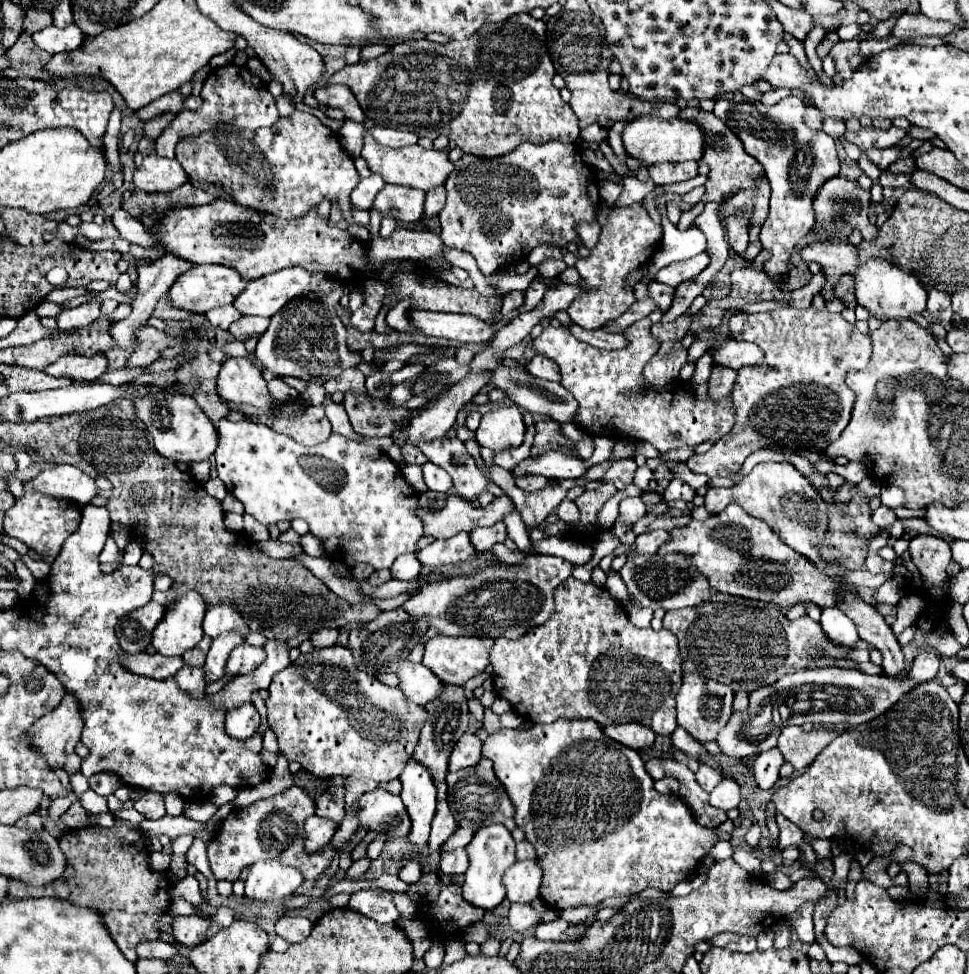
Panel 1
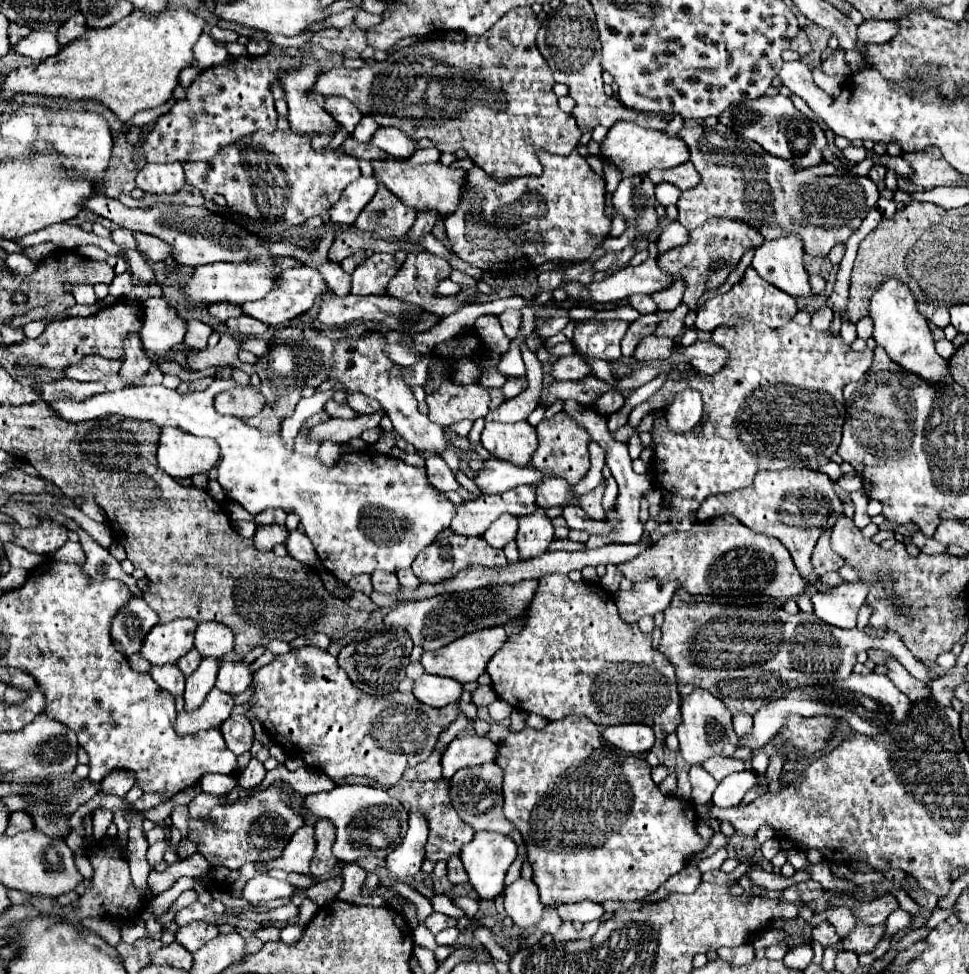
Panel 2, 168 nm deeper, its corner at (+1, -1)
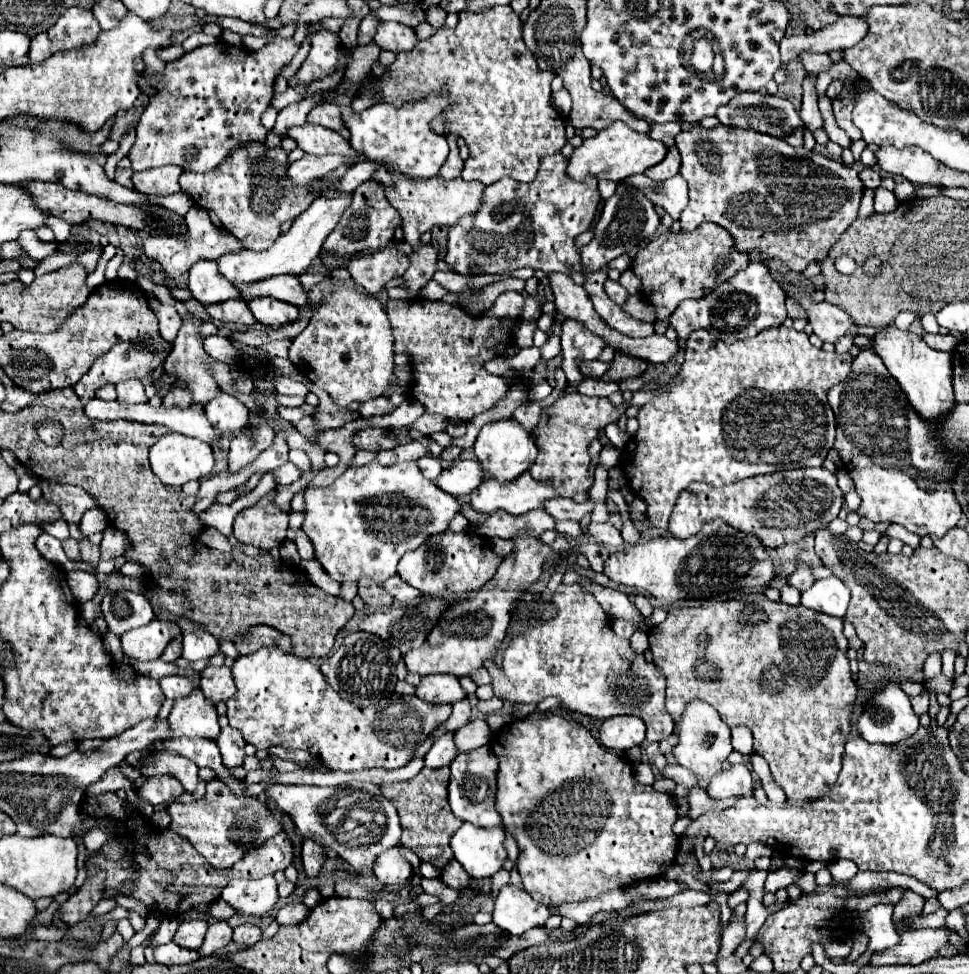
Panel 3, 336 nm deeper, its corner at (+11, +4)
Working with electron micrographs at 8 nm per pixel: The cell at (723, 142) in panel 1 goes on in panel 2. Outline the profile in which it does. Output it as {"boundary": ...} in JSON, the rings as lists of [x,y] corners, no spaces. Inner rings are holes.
{"boundary":[[[720,123],[714,127],[684,125],[678,135],[686,141],[690,161],[702,177],[694,189],[682,191],[678,199],[678,221],[688,231],[712,215],[742,219],[756,227],[764,239],[794,231],[802,237],[806,253],[824,257],[860,227],[880,197],[870,177],[840,171],[830,163],[796,171],[788,161],[768,155],[760,145]]]}

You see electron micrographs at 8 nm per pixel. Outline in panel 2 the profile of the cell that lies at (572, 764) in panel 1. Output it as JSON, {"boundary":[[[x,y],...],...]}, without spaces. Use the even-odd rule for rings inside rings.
{"boundary":[[[568,715],[568,717],[560,719],[560,721],[550,721],[544,729],[530,729],[530,727],[526,727],[520,733],[510,733],[498,745],[496,763],[504,771],[504,785],[502,785],[502,793],[504,793],[504,815],[522,833],[522,839],[524,839],[524,843],[528,847],[528,861],[530,861],[530,865],[534,869],[532,881],[538,885],[538,889],[540,889],[540,901],[544,905],[556,907],[556,905],[580,903],[580,901],[602,903],[604,899],[612,899],[612,901],[636,901],[636,899],[644,899],[646,895],[654,893],[662,883],[666,883],[672,875],[680,873],[686,867],[688,859],[694,853],[700,853],[700,851],[704,851],[708,847],[708,841],[702,839],[698,835],[698,831],[696,831],[696,823],[698,823],[696,807],[692,807],[692,803],[688,803],[684,799],[662,795],[660,789],[658,789],[658,785],[650,777],[650,765],[644,759],[640,759],[640,757],[628,755],[622,749],[616,749],[614,745],[608,745],[602,739],[598,727],[588,717]]]}

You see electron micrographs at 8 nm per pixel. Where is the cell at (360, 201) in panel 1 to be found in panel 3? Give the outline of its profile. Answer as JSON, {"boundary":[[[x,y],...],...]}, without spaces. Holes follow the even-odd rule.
{"boundary":[[[352,194],[340,196],[340,198],[324,198],[324,196],[316,196],[316,200],[310,204],[310,208],[306,212],[302,212],[292,228],[278,236],[278,240],[274,242],[274,246],[270,250],[264,252],[252,252],[252,250],[240,250],[238,254],[228,254],[218,258],[218,268],[220,274],[226,276],[232,284],[240,284],[240,282],[258,282],[270,276],[278,276],[278,274],[292,274],[292,276],[300,276],[306,272],[306,268],[310,266],[310,262],[320,256],[320,248],[326,240],[326,236],[334,230],[334,226],[338,224],[342,212],[348,208],[352,200]]]}

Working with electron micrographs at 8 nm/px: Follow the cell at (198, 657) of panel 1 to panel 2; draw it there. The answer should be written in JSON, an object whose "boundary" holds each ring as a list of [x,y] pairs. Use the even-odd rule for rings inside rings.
{"boundary":[[[192,649],[188,655],[184,655],[184,657],[178,659],[178,667],[188,677],[188,675],[192,675],[196,671],[196,667],[200,665],[200,661],[202,661],[202,657],[200,657],[198,649]]]}

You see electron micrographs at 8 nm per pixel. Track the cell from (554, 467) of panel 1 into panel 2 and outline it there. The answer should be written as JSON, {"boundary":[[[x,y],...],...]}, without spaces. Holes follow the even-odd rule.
{"boundary":[[[490,459],[484,463],[484,469],[476,473],[474,483],[480,487],[484,495],[504,493],[518,485],[536,485],[544,479],[544,473],[534,469],[532,465],[512,465],[510,461]]]}

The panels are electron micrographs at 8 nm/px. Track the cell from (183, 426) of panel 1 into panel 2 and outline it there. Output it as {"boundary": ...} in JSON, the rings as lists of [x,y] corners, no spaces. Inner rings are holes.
{"boundary":[[[160,427],[158,465],[172,477],[208,473],[220,457],[216,441],[184,433],[176,427]]]}

